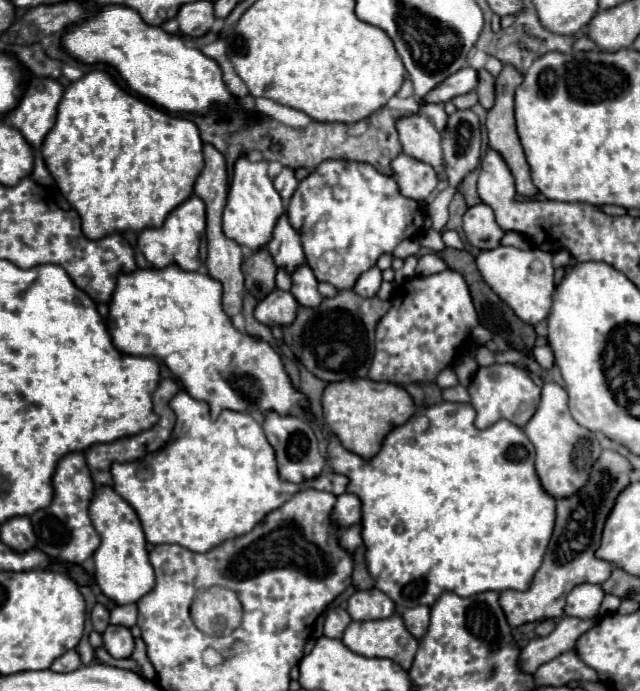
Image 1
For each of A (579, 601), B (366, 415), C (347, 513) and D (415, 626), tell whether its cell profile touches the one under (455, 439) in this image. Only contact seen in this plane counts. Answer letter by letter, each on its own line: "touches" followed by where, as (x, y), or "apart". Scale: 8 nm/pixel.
A: apart
B: touches (381, 446)
C: touches (361, 503)
D: touches (416, 605)

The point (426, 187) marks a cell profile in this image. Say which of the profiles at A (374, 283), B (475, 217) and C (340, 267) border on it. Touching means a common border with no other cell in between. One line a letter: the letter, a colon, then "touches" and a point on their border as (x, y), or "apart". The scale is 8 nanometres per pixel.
A: apart
B: apart
C: touches (403, 194)

